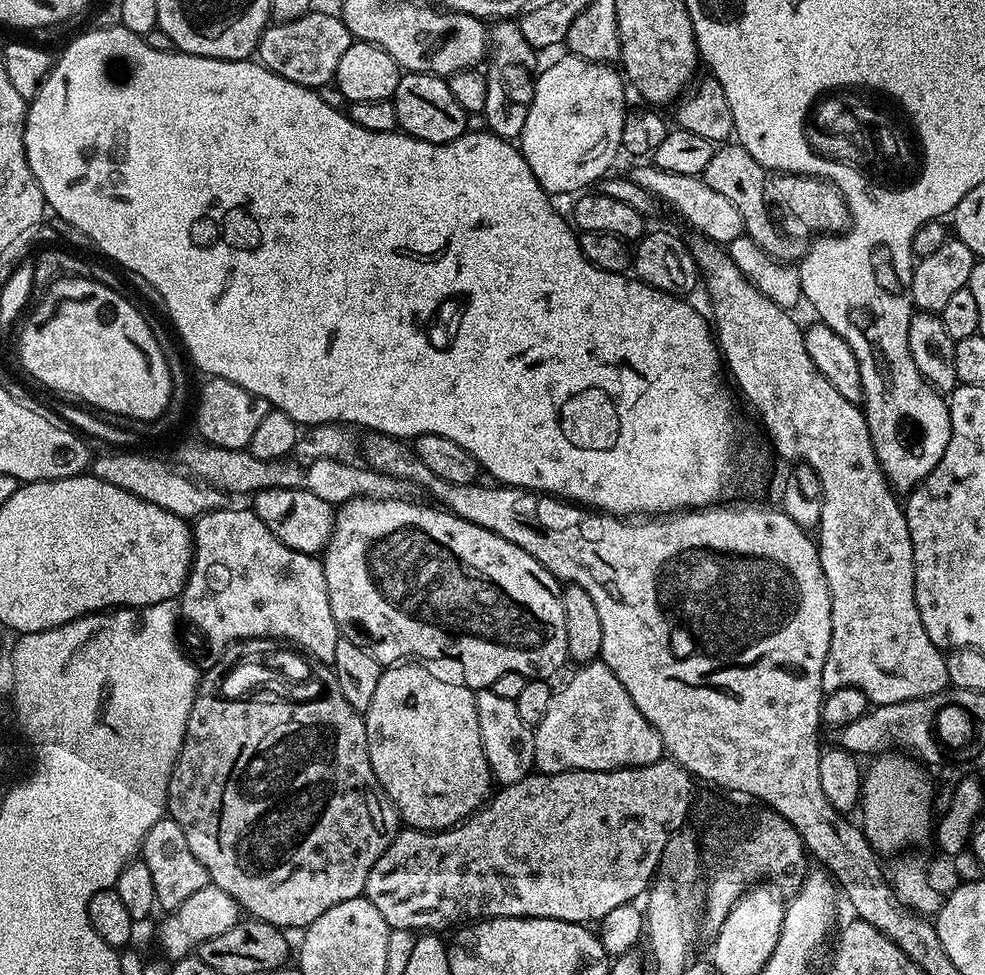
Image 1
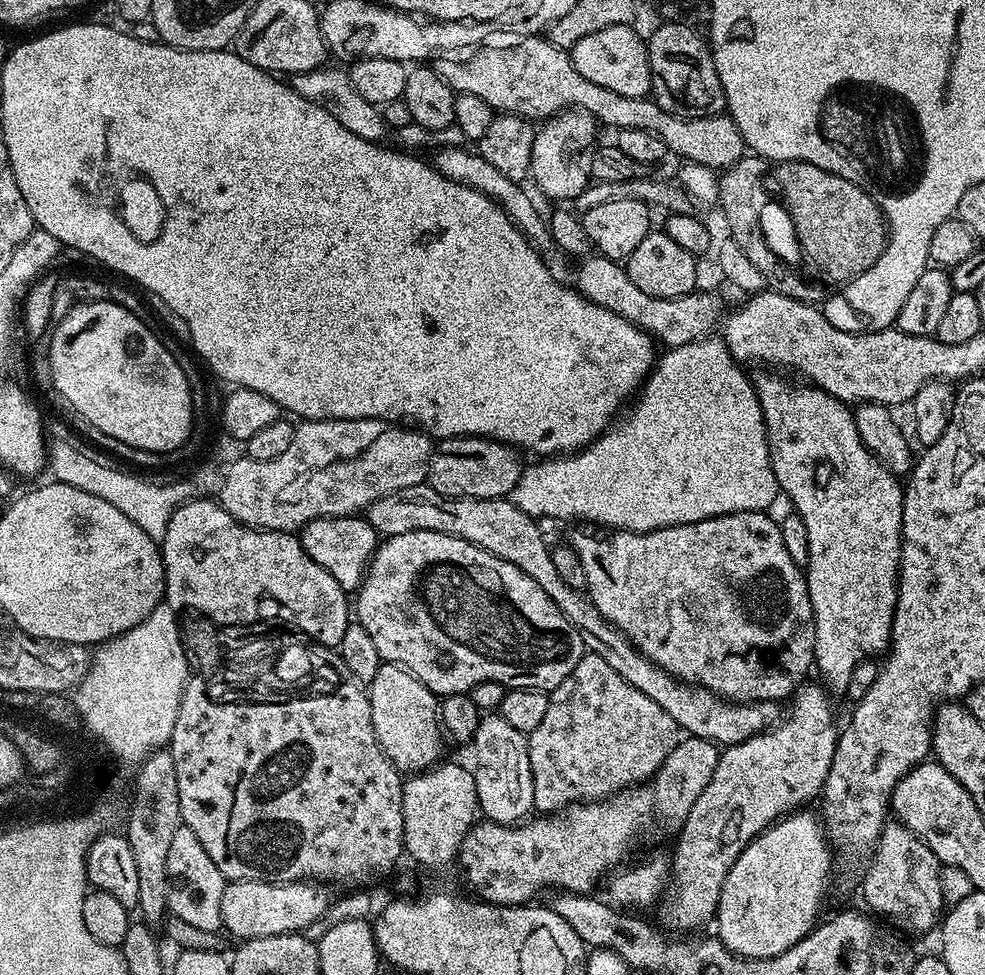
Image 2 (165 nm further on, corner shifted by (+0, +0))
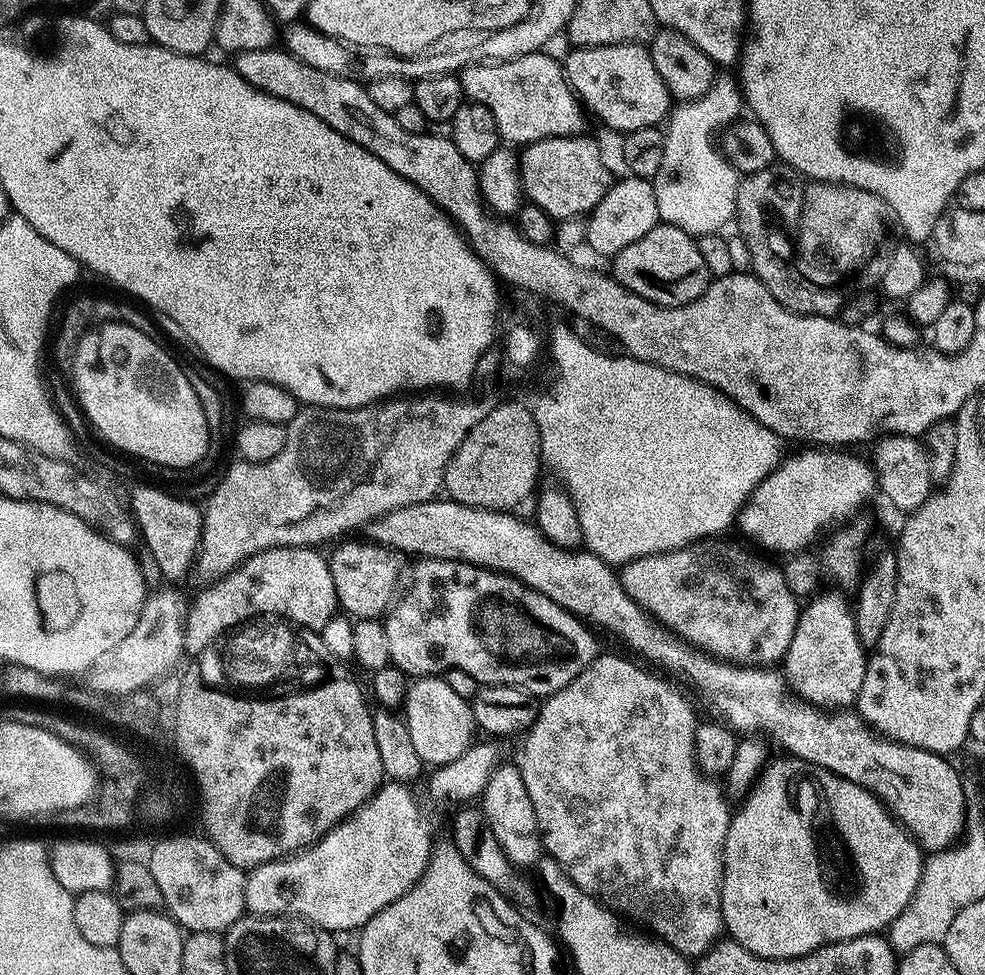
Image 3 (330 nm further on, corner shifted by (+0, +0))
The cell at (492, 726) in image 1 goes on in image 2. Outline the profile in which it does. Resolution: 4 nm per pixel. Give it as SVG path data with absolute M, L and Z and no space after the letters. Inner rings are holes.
M488 714L479 721L477 730L470 741L472 756L476 759L474 775L476 778L476 802L481 813L485 812L487 819L494 824L521 823L533 811L534 778L530 770L530 754L528 753L528 737L525 733L514 730L506 718L498 714Z

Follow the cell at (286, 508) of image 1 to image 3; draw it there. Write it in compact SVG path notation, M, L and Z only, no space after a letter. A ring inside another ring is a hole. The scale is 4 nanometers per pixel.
M356 538L340 542L345 544L337 543L332 556L327 557L330 578L334 578L336 603L349 617L356 620L375 620L389 611L397 595L396 583L400 580L401 557L392 549L382 547L381 544L371 543L364 538L352 539Z

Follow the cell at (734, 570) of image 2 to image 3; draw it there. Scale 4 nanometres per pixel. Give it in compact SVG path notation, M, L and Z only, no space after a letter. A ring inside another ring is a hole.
M728 538L697 540L696 543L687 544L684 548L675 548L673 552L659 552L631 560L629 564L625 564L619 569L618 575L622 586L626 590L626 594L630 594L630 598L634 598L634 602L638 602L638 606L642 606L642 610L649 612L658 623L666 626L676 636L680 636L687 644L692 644L700 651L708 653L709 656L717 660L727 660L730 664L743 664L745 666L779 665L784 659L786 650L790 650L790 638L794 638L794 630L798 626L802 607L801 601L792 593L790 586L786 586L784 573L777 565L775 568L770 561L763 560L759 556L759 554L761 555L759 551L756 551L757 553L751 552L750 549L743 548L740 544L731 544L730 541L724 539Z

